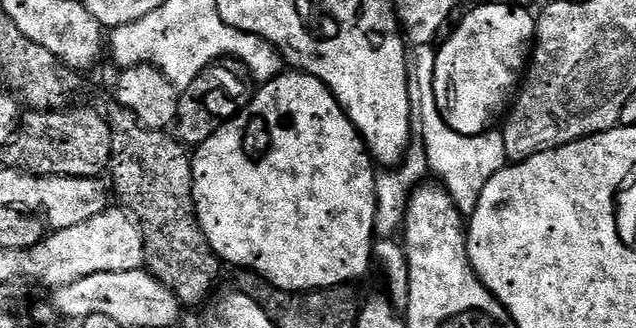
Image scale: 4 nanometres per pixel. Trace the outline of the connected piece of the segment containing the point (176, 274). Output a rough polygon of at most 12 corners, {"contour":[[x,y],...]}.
{"contour":[[119,103],[111,190],[146,269],[200,305],[223,268],[198,222],[193,163]]}

